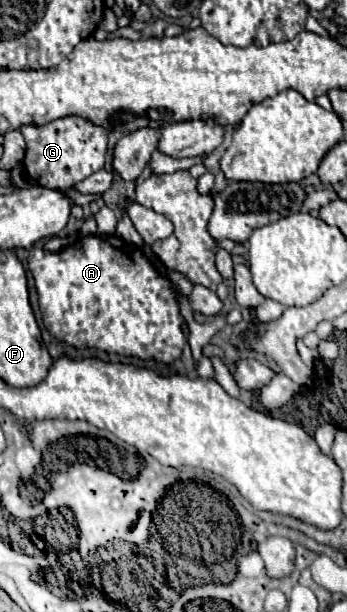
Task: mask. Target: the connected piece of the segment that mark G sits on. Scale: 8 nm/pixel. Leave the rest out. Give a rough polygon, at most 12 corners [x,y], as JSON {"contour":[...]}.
{"contour":[[79,116],[23,126],[23,166],[43,188],[101,170],[107,130]]}

